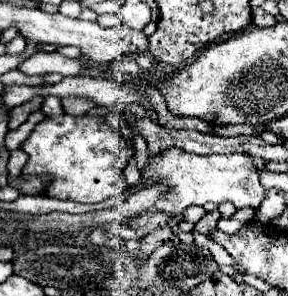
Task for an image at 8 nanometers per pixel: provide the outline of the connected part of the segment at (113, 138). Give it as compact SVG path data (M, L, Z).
M48 115L34 127L20 149L28 155L28 163L22 169L24 177L50 177L46 187L48 197L62 197L76 203L100 203L122 193L124 167L134 157L132 141L122 139L100 115Z

